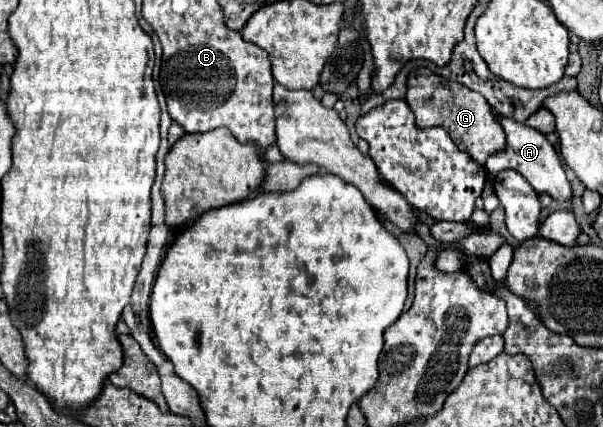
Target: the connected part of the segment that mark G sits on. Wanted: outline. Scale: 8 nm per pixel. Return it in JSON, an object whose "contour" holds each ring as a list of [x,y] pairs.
{"contour":[[[421,66],[409,74],[405,100],[415,114],[417,126],[445,128],[449,132],[449,136],[453,138],[453,142],[463,152],[469,152],[469,156],[473,156],[479,164],[485,164],[489,154],[493,154],[505,146],[505,134],[501,132],[501,124],[497,124],[485,98],[481,98],[477,92],[473,92],[457,82],[449,82],[449,80],[437,76],[429,68]]]}

